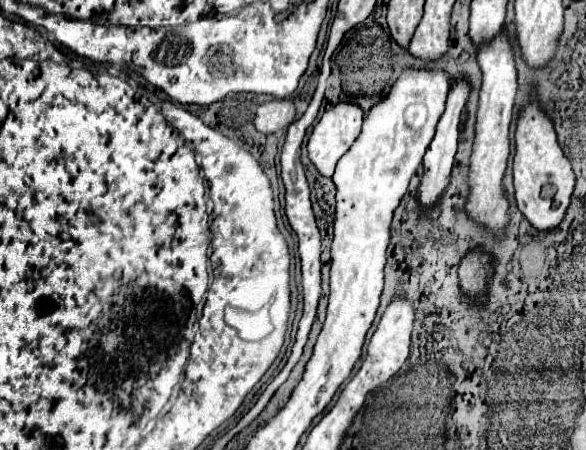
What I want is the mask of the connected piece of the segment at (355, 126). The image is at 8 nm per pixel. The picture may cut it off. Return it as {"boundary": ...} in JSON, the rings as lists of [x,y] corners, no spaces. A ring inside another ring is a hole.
{"boundary":[[[339,101],[323,113],[307,143],[311,163],[331,177],[335,165],[343,153],[349,151],[357,139],[363,123],[363,109],[351,101]]]}

